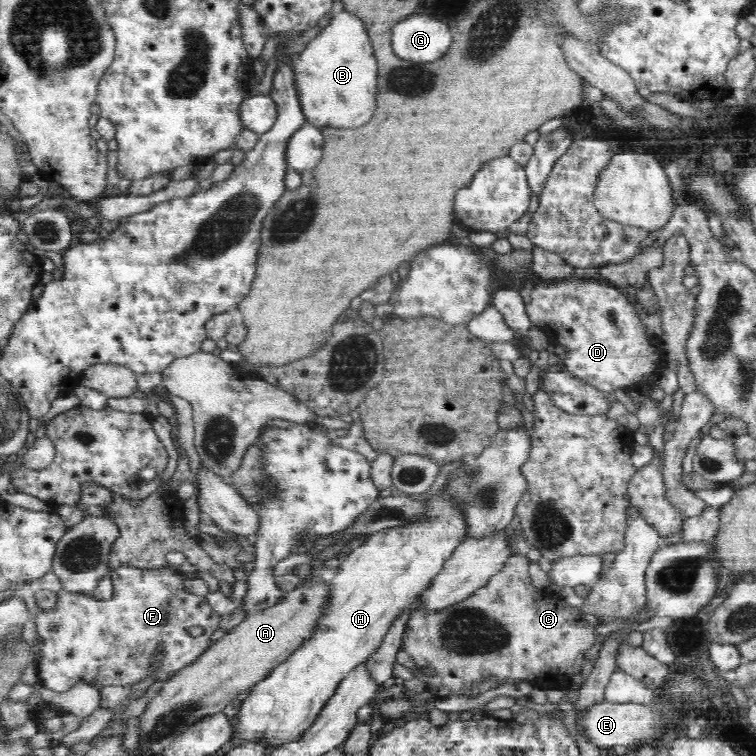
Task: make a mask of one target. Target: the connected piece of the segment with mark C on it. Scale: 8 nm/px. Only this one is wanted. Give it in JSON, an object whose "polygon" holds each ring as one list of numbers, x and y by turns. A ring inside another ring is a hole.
{"polygon":[[512,555,485,586,476,590,464,602,452,604,444,610,425,610,419,606,407,622,402,651,412,656,414,663,422,668,432,668,434,675,421,674,423,682,436,699,450,695,473,697,484,694,489,689,498,688,510,682,510,678,525,679,537,688,569,689,571,678,581,672,584,653,598,639,595,626,589,626,580,617,580,610,568,605,564,599,550,595,548,591,537,590,530,579,530,559,522,555],[488,675,497,676,497,681,481,681]]}

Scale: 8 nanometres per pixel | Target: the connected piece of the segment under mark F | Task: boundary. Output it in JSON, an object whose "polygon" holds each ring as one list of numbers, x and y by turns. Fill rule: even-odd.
{"polygon":[[119,566,110,570,114,593,108,600,97,600,92,593,70,593,61,586,61,580,53,573,19,587,13,594,26,603,29,620,36,623,38,637,42,641,38,660,38,678,43,686,54,692,66,692,78,682,97,681,101,687,125,687,144,680,150,674,150,658,156,649,162,647,165,657,157,672,157,680,170,678,172,674,192,664,208,647,212,646,222,616,212,610,206,597,192,594,184,589,184,580,177,568,156,568,140,570,133,566],[40,590,57,594,57,605,49,611,42,611,34,595],[190,626,202,626,203,634,194,637,186,631]]}

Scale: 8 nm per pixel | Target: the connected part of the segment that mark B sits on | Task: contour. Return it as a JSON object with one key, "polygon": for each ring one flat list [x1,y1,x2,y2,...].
{"polygon":[[346,10,332,13,322,26,323,29,319,32,318,36,312,39,300,54,292,57,292,59,294,59,294,86,296,91,298,91,298,95,300,95,300,108,303,109,302,112,304,113,306,122,317,127,329,125,330,127,342,129,350,129,354,128,354,126,360,126,360,124,366,124,366,122,372,118,372,112,374,112,374,108,376,108,376,97,378,92,378,65,373,53,373,46,370,35,368,34,368,29,366,29,366,25,364,25,364,21,362,21,360,17,357,17,356,14,352,14]]}

